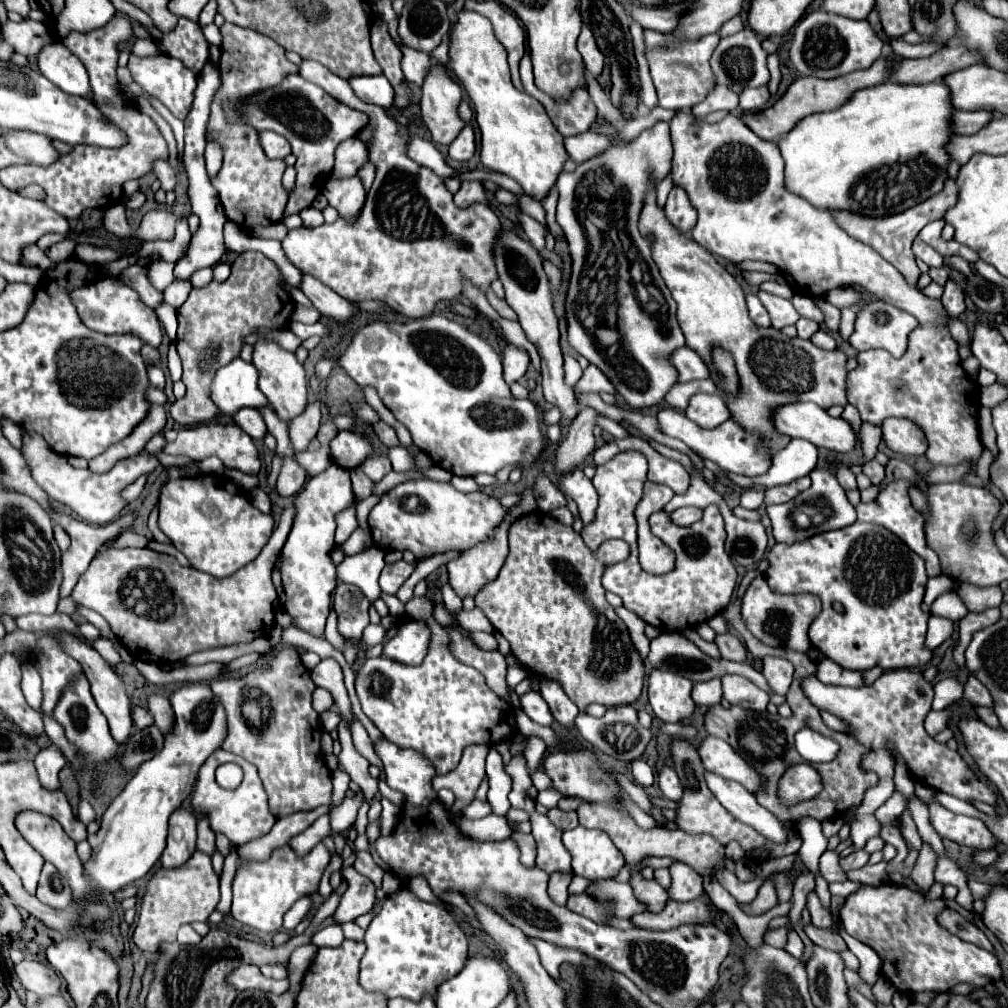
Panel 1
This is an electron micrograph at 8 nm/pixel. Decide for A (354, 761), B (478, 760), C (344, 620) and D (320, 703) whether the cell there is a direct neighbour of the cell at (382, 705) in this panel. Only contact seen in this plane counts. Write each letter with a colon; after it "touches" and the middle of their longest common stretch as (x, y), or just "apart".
A: apart
B: touches (461, 755)
C: apart
D: apart

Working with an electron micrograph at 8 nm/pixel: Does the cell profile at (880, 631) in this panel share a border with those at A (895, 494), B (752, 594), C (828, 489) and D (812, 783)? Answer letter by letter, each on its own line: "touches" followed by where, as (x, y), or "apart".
A: touches (901, 540)
B: touches (784, 593)
C: touches (816, 534)
D: apart

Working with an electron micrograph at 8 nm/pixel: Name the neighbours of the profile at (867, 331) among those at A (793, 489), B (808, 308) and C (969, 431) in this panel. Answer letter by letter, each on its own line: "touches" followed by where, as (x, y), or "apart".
A: apart
B: apart
C: touches (889, 352)

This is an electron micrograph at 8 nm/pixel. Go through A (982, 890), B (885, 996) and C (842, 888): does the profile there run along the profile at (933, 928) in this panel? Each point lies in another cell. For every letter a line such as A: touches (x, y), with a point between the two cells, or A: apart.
A: apart
B: touches (889, 982)
C: touches (855, 891)

